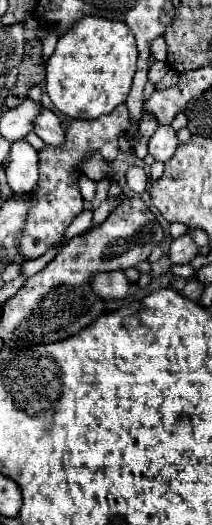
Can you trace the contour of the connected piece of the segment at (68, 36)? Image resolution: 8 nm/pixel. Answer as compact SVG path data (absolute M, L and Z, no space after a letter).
M88 17L66 31L46 63L46 93L54 107L72 119L96 119L126 101L136 71L134 35L124 23Z

